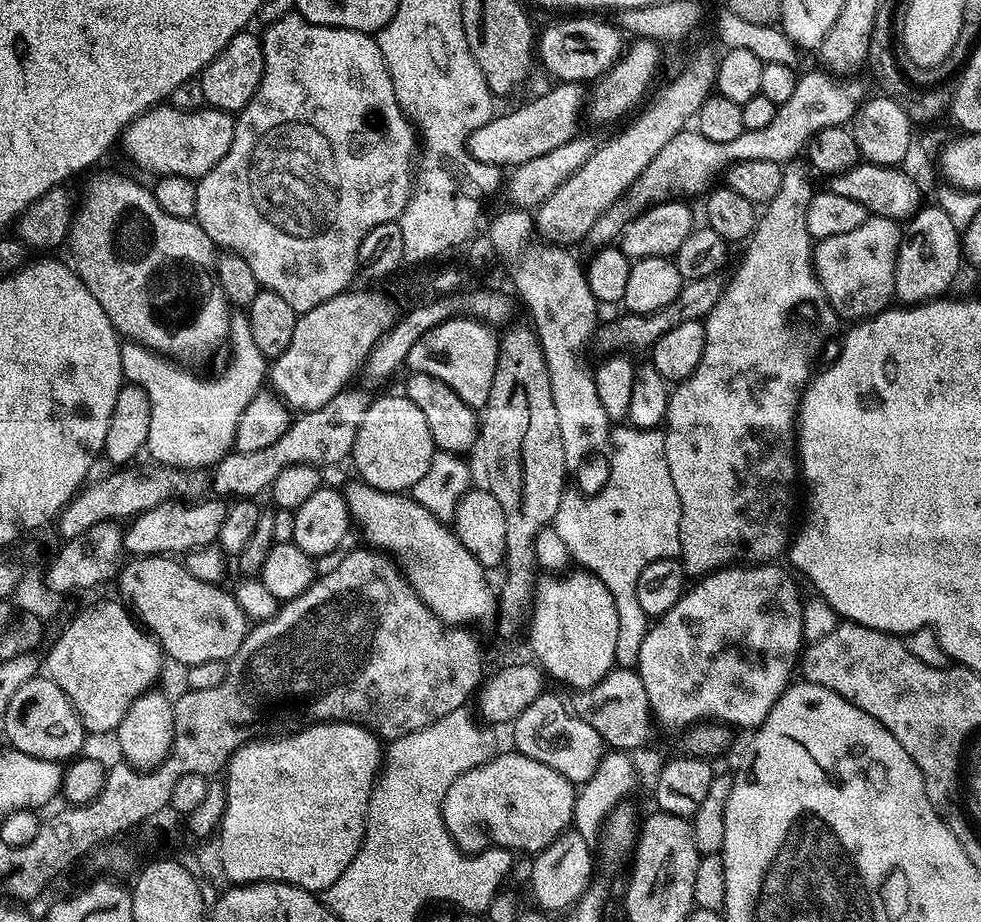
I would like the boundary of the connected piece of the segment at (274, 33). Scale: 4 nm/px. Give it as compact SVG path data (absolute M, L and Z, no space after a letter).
M299 14L278 18L278 22L267 25L263 31L262 82L254 98L250 98L248 105L235 117L236 129L230 142L230 150L226 150L224 157L206 175L199 177L196 186L198 206L194 219L202 230L206 230L217 249L246 258L246 266L250 266L250 271L254 273L261 289L278 294L278 298L283 298L297 314L301 314L345 291L351 285L348 283L351 282L352 275L355 277L358 272L356 259L358 246L362 246L362 238L366 238L366 234L370 234L374 226L382 226L382 222L399 221L412 192L414 153L418 148L418 136L408 117L398 106L398 98L394 98L394 82L390 82L388 67L382 58L382 50L375 35L349 28L312 24Z

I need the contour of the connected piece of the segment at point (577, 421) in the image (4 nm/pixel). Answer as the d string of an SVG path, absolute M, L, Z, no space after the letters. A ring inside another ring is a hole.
M509 208L495 216L490 224L490 228L486 230L486 235L492 240L492 246L495 249L496 255L500 262L504 262L510 272L510 278L528 312L532 315L530 321L531 327L534 329L536 336L540 340L540 345L544 351L546 358L546 366L550 374L550 390L554 394L554 410L558 410L558 430L562 430L562 446L564 447L564 457L568 463L571 475L576 475L575 487L584 494L595 494L603 488L604 484L608 481L608 462L610 459L610 421L606 410L602 410L602 402L598 402L598 390L594 386L594 375L591 371L588 372L580 365L580 350L583 348L584 343L593 339L594 333L598 327L598 319L596 320L596 310L600 308L598 301L593 296L593 292L589 288L588 277L582 264L579 264L577 258L570 252L567 247L561 245L551 245L547 242L539 242L540 244L531 244L531 236L535 235L535 217L525 209Z

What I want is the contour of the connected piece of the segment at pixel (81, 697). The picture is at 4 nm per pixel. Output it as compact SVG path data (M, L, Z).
M104 600L78 613L49 650L48 660L46 656L47 675L72 699L89 733L115 733L128 707L160 676L159 643L136 620L132 621L133 613L120 604Z

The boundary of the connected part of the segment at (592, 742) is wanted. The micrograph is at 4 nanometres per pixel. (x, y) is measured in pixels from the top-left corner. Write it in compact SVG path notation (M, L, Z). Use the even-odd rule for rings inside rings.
M542 694L522 710L522 714L514 722L516 728L515 751L522 756L529 756L554 770L558 775L572 781L573 785L585 784L598 770L598 762L604 757L606 745L603 738L575 712L567 703L564 704L556 696Z

